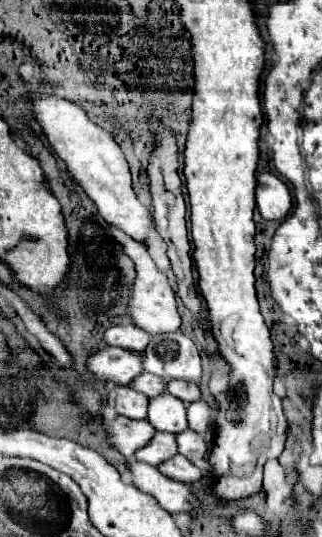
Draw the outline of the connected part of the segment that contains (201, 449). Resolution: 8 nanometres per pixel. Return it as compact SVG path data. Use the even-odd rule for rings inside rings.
M189 428L181 434L177 434L177 444L179 444L179 454L183 454L189 460L201 460L207 454L207 444L205 444L203 436Z

